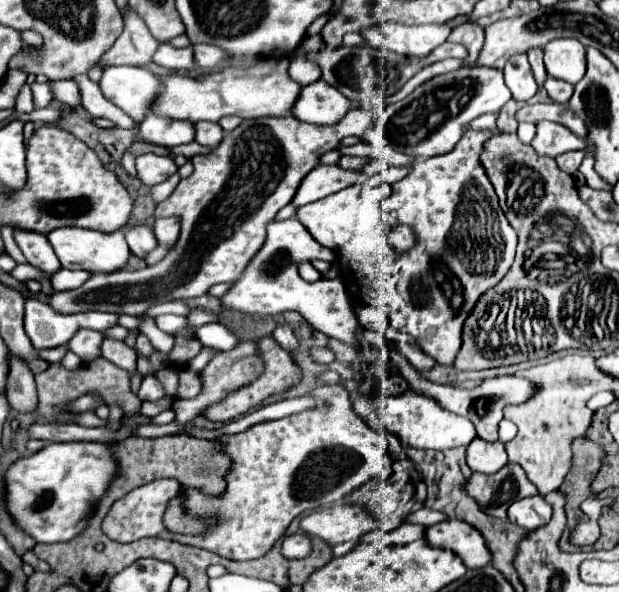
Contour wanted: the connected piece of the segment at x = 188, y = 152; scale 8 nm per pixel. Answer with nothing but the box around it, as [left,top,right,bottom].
[170,141,211,159]

